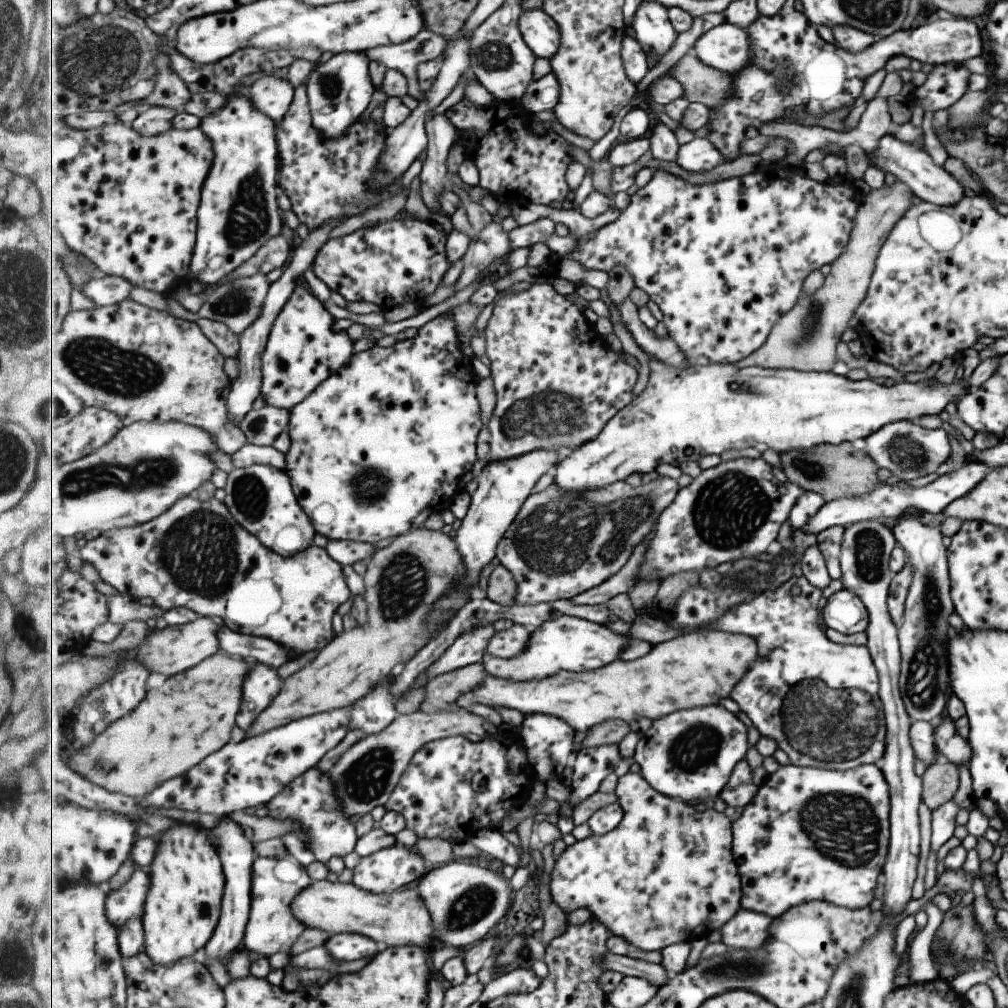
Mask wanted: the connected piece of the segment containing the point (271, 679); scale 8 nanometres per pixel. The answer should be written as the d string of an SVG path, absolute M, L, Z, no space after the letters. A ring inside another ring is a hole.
M255 664L250 682L246 682L246 704L242 705L238 725L245 731L252 730L262 713L280 696L284 685L285 680L282 680L279 669L267 664Z

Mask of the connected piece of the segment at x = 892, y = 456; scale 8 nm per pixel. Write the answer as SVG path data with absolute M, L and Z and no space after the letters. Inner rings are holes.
M908 421L882 426L864 441L855 441L854 445L871 455L879 468L889 470L892 476L896 476L900 481L910 481L933 474L950 458L951 450L948 433L944 429L926 429Z

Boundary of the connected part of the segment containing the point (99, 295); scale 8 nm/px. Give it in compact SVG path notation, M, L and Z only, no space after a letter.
M108 275L90 280L84 286L83 292L96 306L109 307L113 304L122 304L122 302L128 300L134 288L135 286L130 280Z

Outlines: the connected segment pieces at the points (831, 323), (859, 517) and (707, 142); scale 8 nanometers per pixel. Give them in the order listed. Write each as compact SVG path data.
M894 180L892 185L885 184L876 190L871 189L857 210L856 226L850 235L849 244L838 260L832 262L831 272L825 277L822 288L818 288L814 294L804 292L798 306L778 322L769 341L756 353L735 365L742 368L830 372L837 362L836 346L841 341L842 332L846 330L858 305L868 296L879 250L896 222L910 210L912 196L914 194L910 186L900 180Z
M970 459L959 470L940 475L939 478L921 488L902 488L902 486L898 486L898 483L890 486L884 482L880 488L872 490L870 494L866 494L862 498L841 498L825 503L824 508L814 514L806 530L810 534L820 534L820 532L832 528L832 526L848 527L855 522L874 519L891 524L901 518L908 508L916 508L923 514L929 513L940 520L940 514L946 506L957 498L964 496L964 494L968 494L990 471L991 469L984 464Z
M708 137L697 138L684 145L680 156L684 158L682 163L692 172L702 172L705 168L714 170L716 166L728 162L728 158Z

